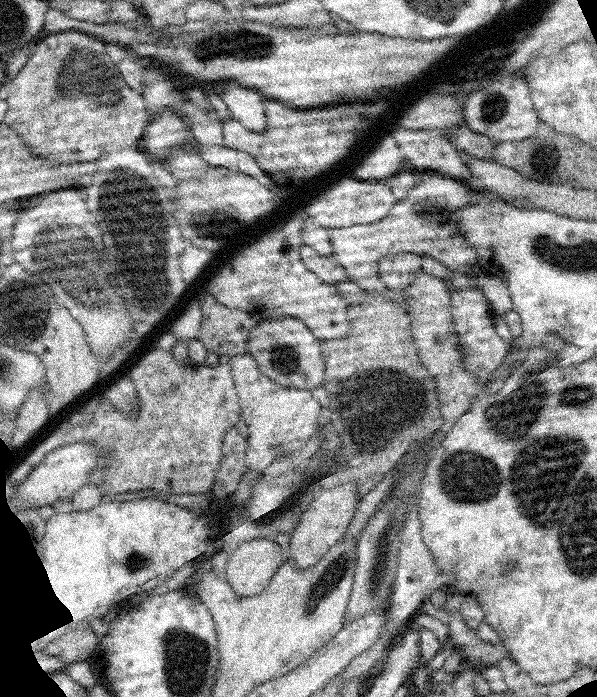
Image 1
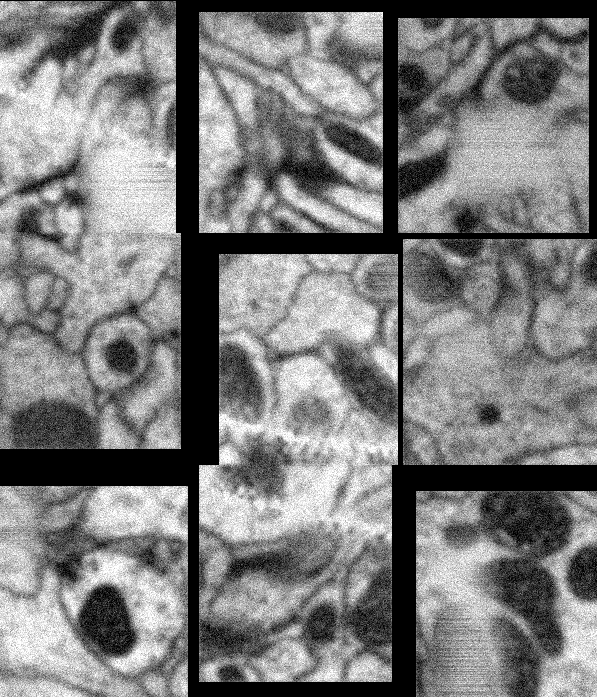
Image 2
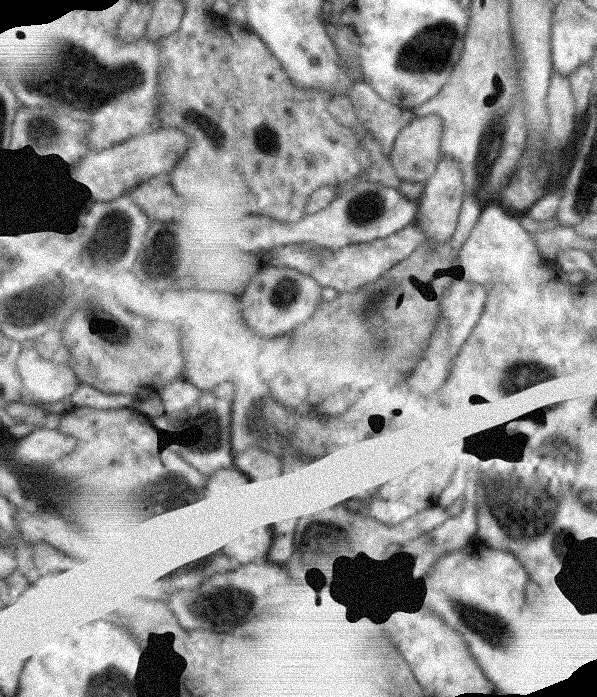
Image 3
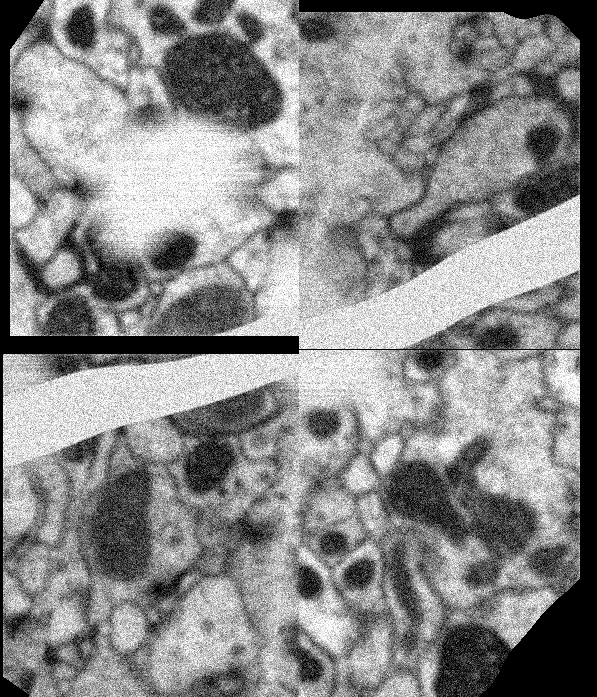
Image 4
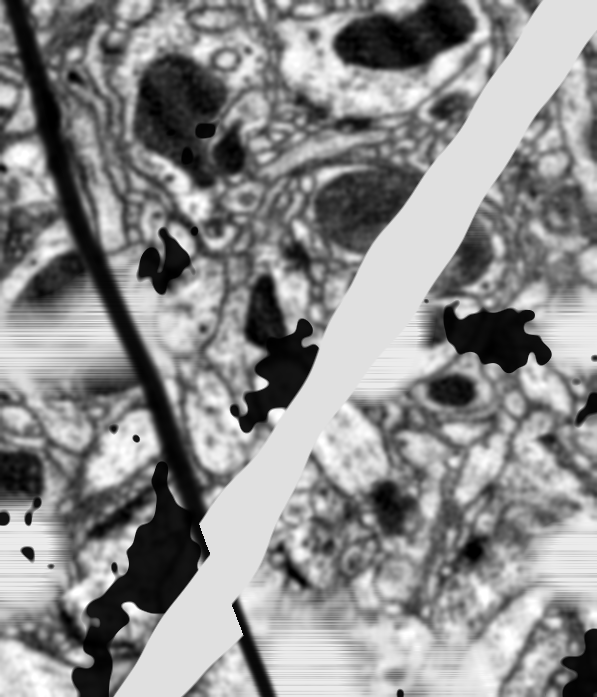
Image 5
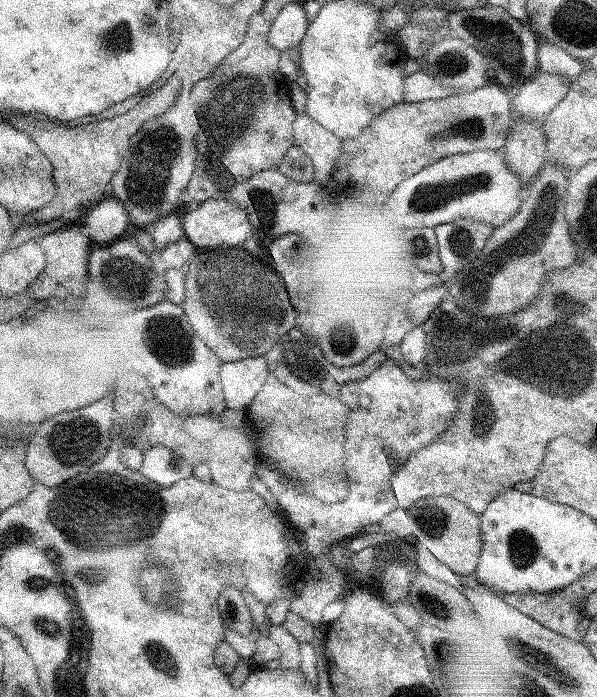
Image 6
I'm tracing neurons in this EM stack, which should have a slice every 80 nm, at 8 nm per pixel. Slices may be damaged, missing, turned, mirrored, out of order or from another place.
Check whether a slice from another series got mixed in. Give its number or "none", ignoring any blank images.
5

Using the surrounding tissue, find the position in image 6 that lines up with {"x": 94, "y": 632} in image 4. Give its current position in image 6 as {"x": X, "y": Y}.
{"x": 259, "y": 7}

